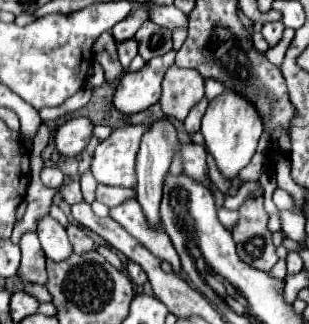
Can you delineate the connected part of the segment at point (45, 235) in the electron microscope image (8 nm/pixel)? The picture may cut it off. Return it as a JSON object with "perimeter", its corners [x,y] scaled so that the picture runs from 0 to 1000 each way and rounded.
{"perimeter":[[[165,667],[126,673],[120,728],[126,728],[126,747],[133,747],[146,790],[178,802],[178,809],[223,796],[223,784],[236,778],[223,741],[217,741],[210,704],[197,691],[184,691],[184,679],[172,679]]]}

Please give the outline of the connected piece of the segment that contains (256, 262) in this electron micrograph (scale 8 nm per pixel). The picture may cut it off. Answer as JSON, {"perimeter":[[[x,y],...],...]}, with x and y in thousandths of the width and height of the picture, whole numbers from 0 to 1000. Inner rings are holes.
{"perimeter":[[[838,599],[812,605],[773,648],[773,685],[754,704],[754,741],[767,753],[767,784],[793,815],[871,840],[896,815],[890,759],[864,710],[864,654],[851,642],[851,611]]]}

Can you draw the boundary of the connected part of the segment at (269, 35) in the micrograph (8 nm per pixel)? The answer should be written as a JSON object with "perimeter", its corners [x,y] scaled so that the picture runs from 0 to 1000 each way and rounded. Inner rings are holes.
{"perimeter":[[[858,68],[845,86],[845,105],[871,130],[871,142],[890,142],[916,105],[916,74],[909,68]]]}

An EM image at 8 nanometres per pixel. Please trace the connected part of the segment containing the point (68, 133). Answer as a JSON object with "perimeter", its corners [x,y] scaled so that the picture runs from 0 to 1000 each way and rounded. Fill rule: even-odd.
{"perimeter":[[[230,364],[217,370],[184,407],[178,407],[178,463],[197,481],[217,488],[243,488],[249,475],[262,475],[294,426],[294,401],[301,383],[288,364]]]}

